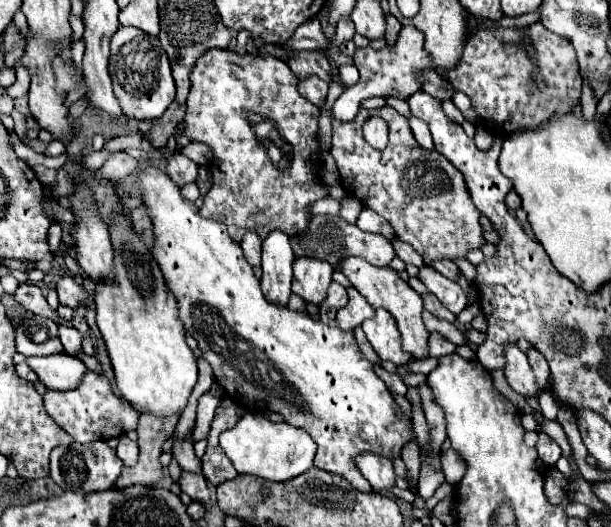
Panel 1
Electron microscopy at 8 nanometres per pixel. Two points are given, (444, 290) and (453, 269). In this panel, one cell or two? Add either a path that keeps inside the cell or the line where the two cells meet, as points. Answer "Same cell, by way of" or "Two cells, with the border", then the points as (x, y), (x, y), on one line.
Two cells, with the border (432, 267), (435, 270), (437, 270), (437, 272), (443, 274), (445, 278), (458, 282)

